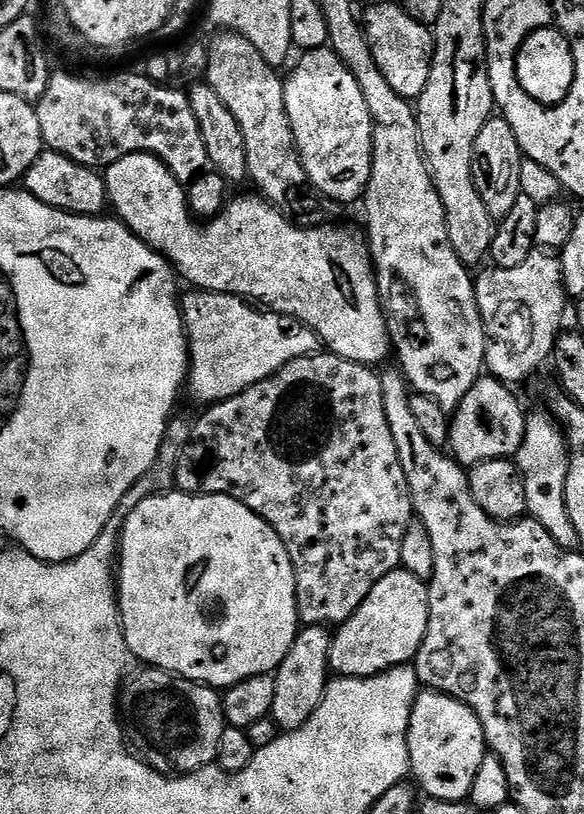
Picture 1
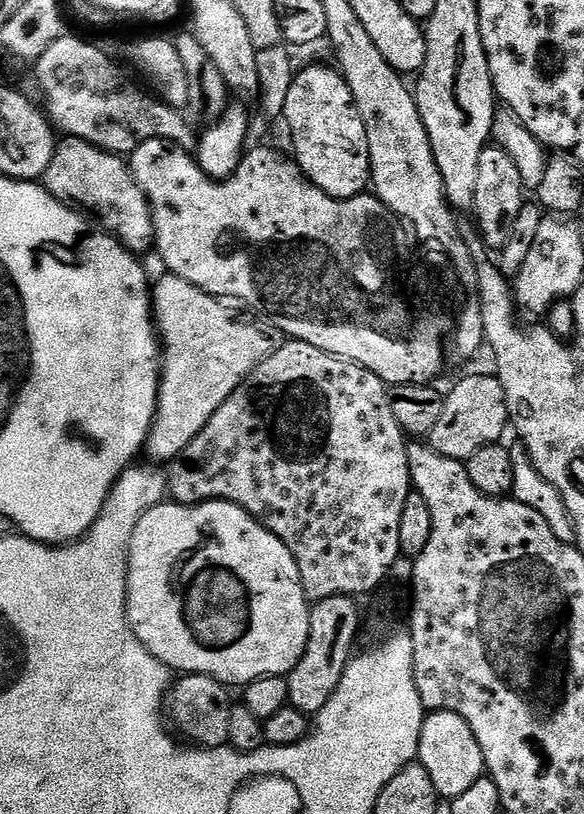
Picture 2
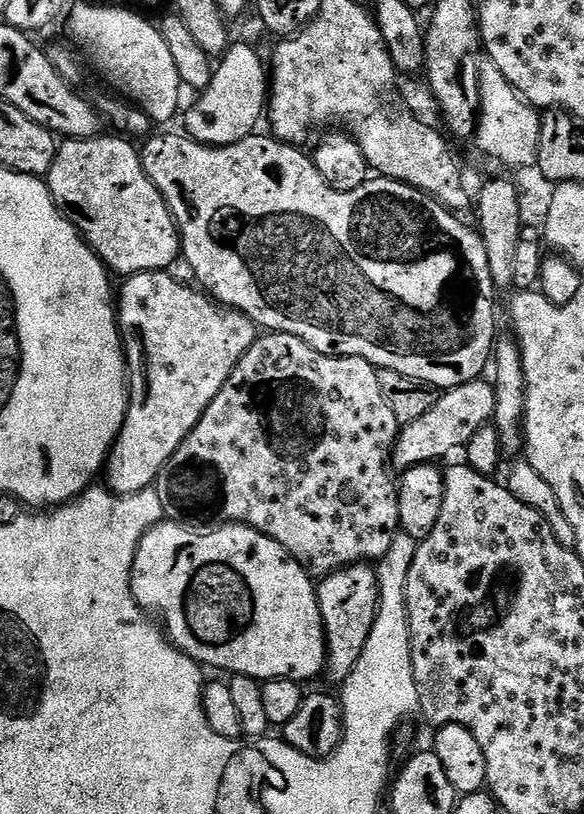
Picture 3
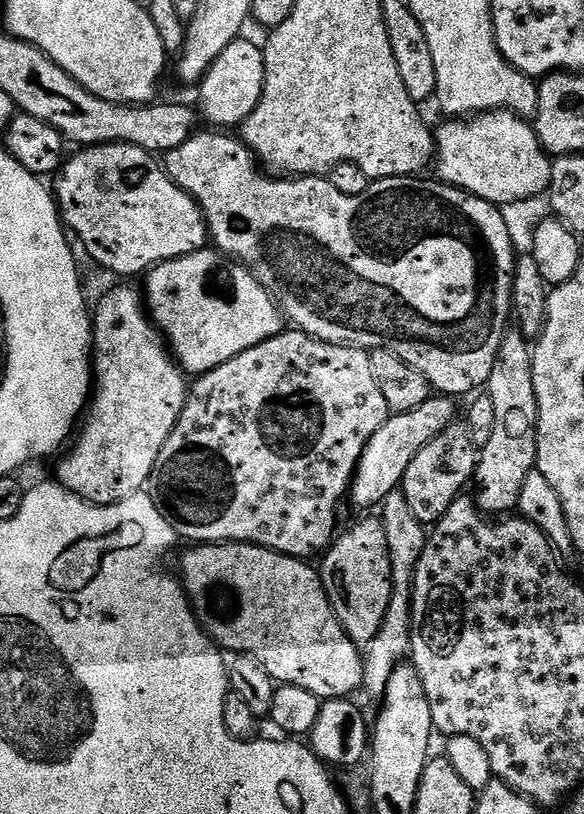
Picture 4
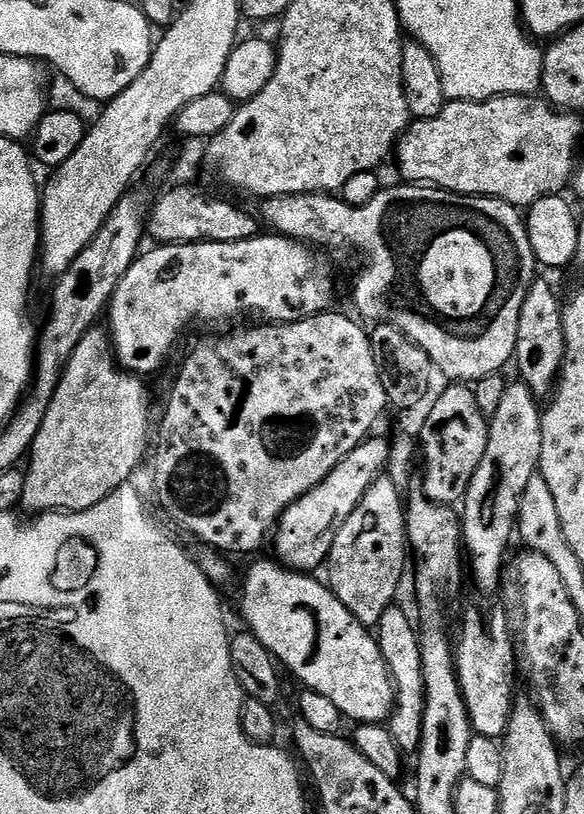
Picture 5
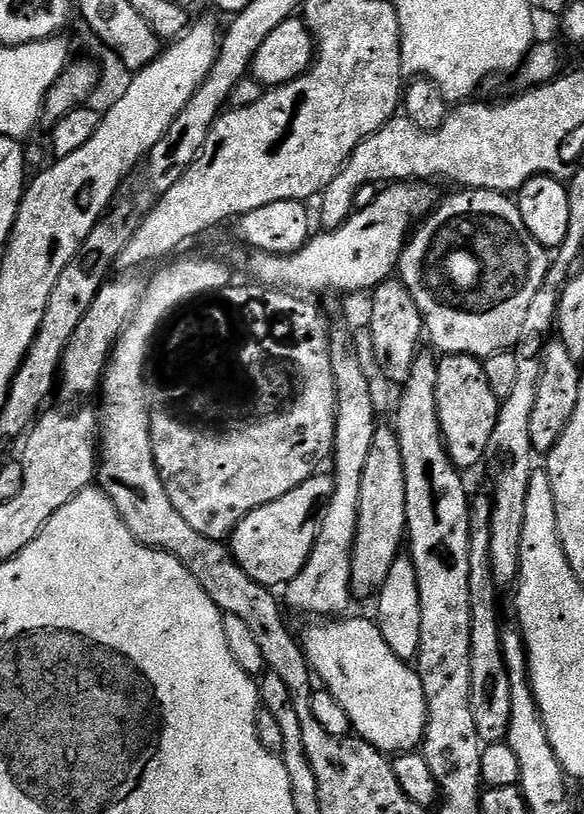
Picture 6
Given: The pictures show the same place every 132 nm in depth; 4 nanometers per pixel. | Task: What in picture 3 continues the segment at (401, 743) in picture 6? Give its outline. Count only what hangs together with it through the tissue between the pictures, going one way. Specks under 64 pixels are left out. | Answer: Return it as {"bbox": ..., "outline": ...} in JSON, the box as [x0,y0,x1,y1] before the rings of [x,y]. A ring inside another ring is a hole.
{"bbox":[132,522,328,682],"outline":[[[161,522],[155,528],[145,532],[136,547],[136,557],[132,567],[132,596],[137,604],[149,614],[161,616],[166,635],[173,646],[185,652],[186,655],[201,666],[209,664],[212,668],[221,668],[232,676],[249,676],[258,681],[295,680],[305,682],[325,671],[328,663],[328,647],[324,641],[324,623],[316,597],[317,585],[309,576],[307,568],[300,564],[278,542],[274,542],[266,534],[249,528],[247,524],[226,524],[213,527],[211,530],[193,530],[179,522]]]}

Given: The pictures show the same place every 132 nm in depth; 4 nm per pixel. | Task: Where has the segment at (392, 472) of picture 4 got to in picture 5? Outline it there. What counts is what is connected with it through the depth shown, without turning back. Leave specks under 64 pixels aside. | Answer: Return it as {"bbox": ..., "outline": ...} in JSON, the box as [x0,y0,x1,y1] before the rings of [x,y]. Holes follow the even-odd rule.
{"bbox":[274,438,389,574],"outline":[[[369,438],[359,444],[323,482],[314,490],[310,490],[302,498],[296,500],[280,515],[280,523],[274,529],[274,544],[276,540],[275,559],[285,568],[293,572],[305,574],[315,573],[315,568],[325,567],[330,550],[334,546],[336,532],[354,514],[354,506],[362,502],[366,490],[378,479],[388,467],[389,441]]]}

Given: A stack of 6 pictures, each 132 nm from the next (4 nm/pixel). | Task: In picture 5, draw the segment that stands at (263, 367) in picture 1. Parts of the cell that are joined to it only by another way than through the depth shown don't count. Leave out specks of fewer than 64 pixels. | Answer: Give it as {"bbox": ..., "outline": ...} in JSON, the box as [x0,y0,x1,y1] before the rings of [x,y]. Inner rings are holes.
{"bbox":[23,326,150,514],"outline":[[[94,326],[82,338],[82,342],[78,342],[78,346],[74,346],[74,354],[70,354],[68,364],[64,368],[62,378],[58,382],[58,386],[52,395],[50,406],[46,410],[46,418],[42,418],[42,430],[38,430],[38,438],[34,438],[32,443],[32,451],[30,459],[27,461],[28,468],[24,472],[26,478],[26,490],[24,491],[23,507],[29,508],[32,514],[43,514],[45,512],[81,512],[82,510],[90,510],[94,506],[98,506],[98,502],[102,502],[114,490],[125,487],[129,483],[128,480],[140,468],[140,463],[144,460],[144,455],[150,452],[150,432],[148,436],[148,388],[141,377],[121,370],[117,363],[115,355],[112,351],[112,342],[109,333],[103,327]]]}

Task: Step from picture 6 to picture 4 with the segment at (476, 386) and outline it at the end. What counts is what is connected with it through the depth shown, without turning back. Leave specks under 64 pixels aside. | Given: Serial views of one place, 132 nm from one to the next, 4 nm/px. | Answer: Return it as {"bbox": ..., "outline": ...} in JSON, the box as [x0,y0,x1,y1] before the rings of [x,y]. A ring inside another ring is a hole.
{"bbox":[402,422,478,526],"outline":[[[453,422],[442,434],[438,434],[410,462],[404,475],[402,491],[406,502],[410,502],[410,514],[418,518],[418,522],[425,526],[434,526],[450,510],[450,506],[465,491],[464,488],[473,483],[476,474],[478,449],[470,438],[468,424]]]}

